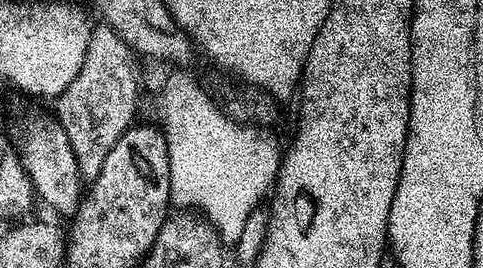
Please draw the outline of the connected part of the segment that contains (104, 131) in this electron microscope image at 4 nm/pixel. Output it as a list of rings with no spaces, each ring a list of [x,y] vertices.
[[[101,22],[92,29],[90,41],[87,44],[86,54],[83,57],[83,66],[79,69],[79,74],[75,75],[75,80],[56,97],[57,112],[55,119],[61,123],[71,146],[75,150],[77,165],[81,171],[82,181],[92,182],[103,170],[103,161],[107,159],[107,154],[111,154],[111,146],[119,142],[119,138],[134,123],[133,114],[137,110],[137,99],[141,96],[141,72],[137,69],[138,57],[123,38],[109,25]]]

